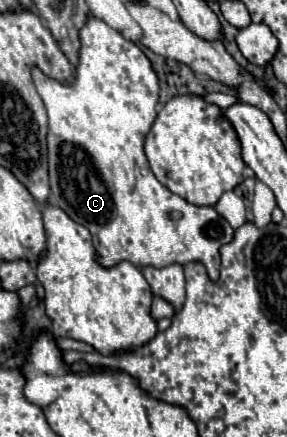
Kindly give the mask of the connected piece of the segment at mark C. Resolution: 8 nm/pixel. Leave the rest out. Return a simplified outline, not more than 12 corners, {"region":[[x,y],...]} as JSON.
{"region":[[90,16],[48,110],[50,202],[96,262],[202,262],[234,228],[144,156],[158,78]]}

